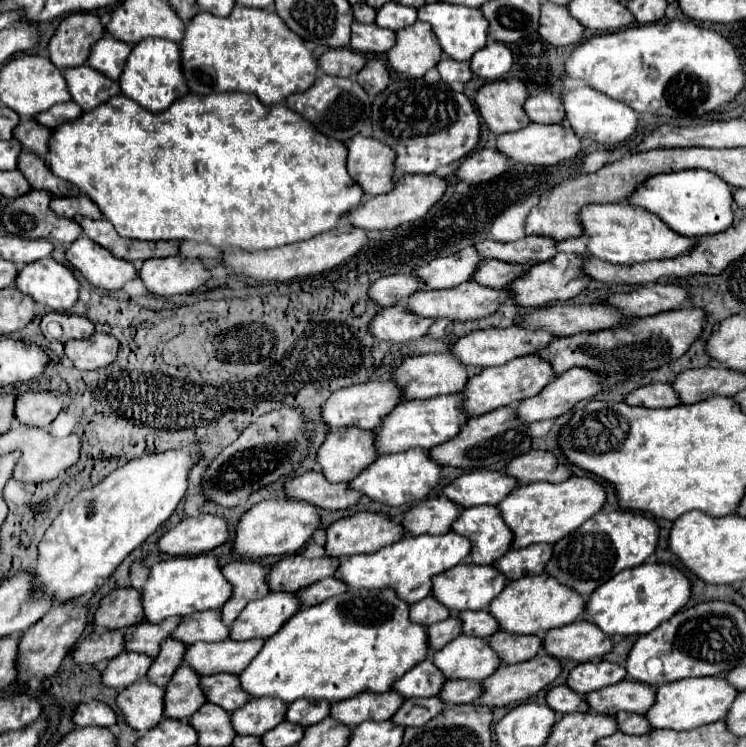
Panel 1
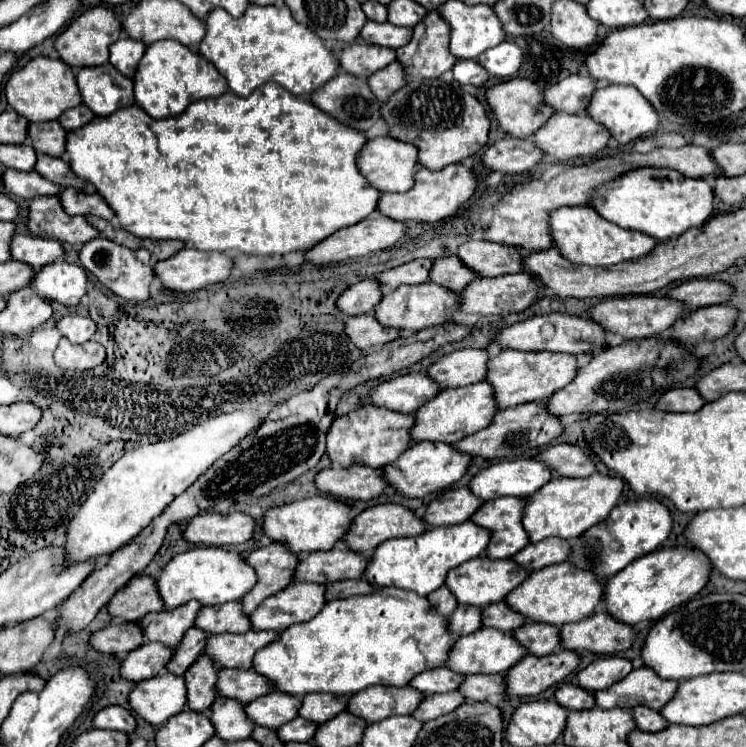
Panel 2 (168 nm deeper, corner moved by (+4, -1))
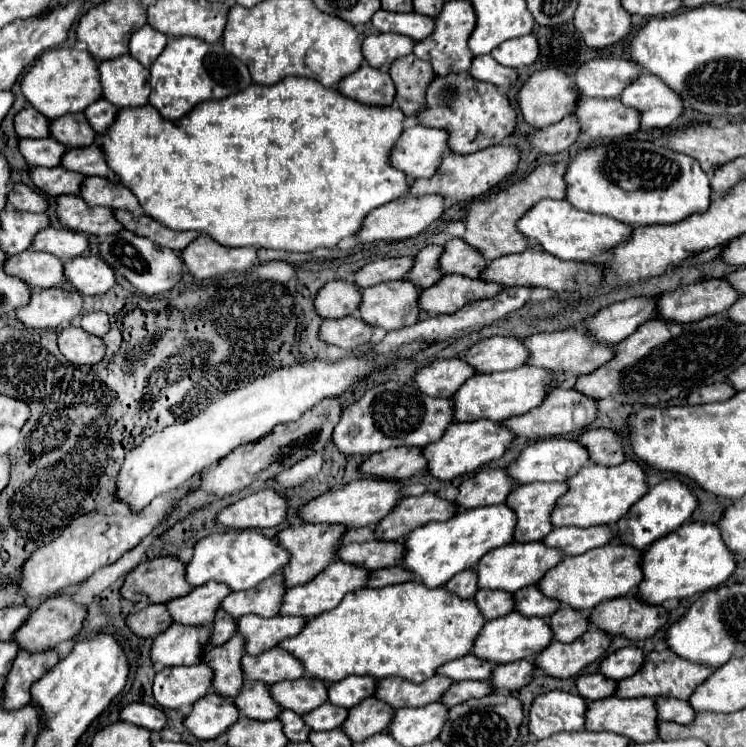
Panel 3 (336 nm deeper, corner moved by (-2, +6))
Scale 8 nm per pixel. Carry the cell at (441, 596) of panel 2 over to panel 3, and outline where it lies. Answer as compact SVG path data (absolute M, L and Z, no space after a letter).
M461 571L459 575L455 575L455 579L451 579L451 583L445 583L445 589L449 589L451 593L463 597L463 599L471 599L477 593L477 573L473 571Z

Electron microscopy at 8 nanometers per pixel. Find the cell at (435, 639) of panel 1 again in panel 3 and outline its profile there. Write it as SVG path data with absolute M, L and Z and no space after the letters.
M479 589L475 595L475 603L481 609L483 617L487 621L503 617L515 609L515 599L507 591L491 591L491 589Z

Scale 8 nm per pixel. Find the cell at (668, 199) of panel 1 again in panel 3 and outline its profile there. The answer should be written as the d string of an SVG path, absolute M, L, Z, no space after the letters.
M611 141L581 147L567 163L565 199L579 211L613 217L625 225L679 223L687 215L707 211L711 201L709 177L693 157L665 147L621 147Z

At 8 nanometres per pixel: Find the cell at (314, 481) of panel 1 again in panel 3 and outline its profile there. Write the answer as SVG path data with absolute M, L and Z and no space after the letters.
M395 447L365 457L361 471L365 475L401 481L427 471L427 459L423 457L423 447Z

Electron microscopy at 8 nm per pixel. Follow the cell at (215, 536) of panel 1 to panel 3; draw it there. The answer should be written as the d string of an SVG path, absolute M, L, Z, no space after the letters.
M259 489L245 499L225 507L217 521L227 529L267 529L283 523L287 519L289 501L275 489Z

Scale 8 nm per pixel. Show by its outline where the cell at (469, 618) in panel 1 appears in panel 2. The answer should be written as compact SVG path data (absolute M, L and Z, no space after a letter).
M497 602L497 604L481 610L481 626L483 628L495 628L501 632L511 632L521 624L523 624L521 616L513 614L503 602Z

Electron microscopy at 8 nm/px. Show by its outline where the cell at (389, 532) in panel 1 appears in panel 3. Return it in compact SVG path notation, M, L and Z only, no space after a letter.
M423 493L419 497L403 499L379 525L377 539L385 541L403 541L409 531L423 527L431 521L447 521L457 513L453 501L441 499L435 493Z

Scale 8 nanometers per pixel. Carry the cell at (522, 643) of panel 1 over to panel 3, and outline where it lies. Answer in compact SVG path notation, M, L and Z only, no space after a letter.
M561 605L559 611L549 617L549 625L551 625L557 641L571 643L571 641L579 639L589 629L591 623L589 623L589 617L585 611L573 609L569 605L567 607Z

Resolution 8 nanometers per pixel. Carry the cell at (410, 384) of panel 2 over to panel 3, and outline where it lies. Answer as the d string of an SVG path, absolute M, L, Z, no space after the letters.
M437 359L419 369L413 381L425 395L433 395L433 391L445 391L435 393L433 397L453 397L455 391L475 373L477 371L463 359Z

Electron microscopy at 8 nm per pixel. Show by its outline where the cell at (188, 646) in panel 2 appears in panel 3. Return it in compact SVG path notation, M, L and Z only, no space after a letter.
M223 609L217 611L215 615L215 623L213 623L213 637L211 637L211 643L213 645L223 645L227 643L233 635L235 635L235 629L237 629L237 621Z

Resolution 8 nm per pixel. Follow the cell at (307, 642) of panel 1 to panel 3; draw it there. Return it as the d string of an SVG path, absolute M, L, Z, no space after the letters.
M409 581L383 589L359 589L347 593L345 599L331 611L325 611L307 621L305 629L297 637L289 637L279 645L303 661L305 673L325 683L335 683L349 675L369 675L383 679L389 675L399 675L415 683L423 683L433 677L437 669L453 659L471 653L473 643L483 629L485 619L473 599L459 599L445 587L423 587L423 583Z

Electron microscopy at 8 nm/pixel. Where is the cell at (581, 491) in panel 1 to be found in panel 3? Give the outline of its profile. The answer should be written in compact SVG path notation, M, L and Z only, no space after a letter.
M625 461L625 463L615 465L615 467L589 463L587 467L583 467L583 471L579 471L579 475L573 475L567 483L569 483L569 491L559 499L559 503L555 505L555 511L553 511L553 525L555 527L561 527L561 525L575 525L575 527L615 525L633 507L633 503L639 501L649 489L647 487L647 475L637 461Z

